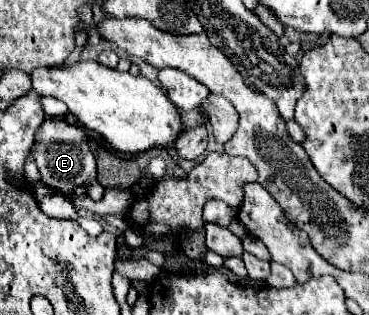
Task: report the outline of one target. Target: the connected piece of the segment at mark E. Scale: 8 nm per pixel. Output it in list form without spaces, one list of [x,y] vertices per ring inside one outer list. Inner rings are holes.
[[[45,119],[45,123],[39,127],[35,133],[35,143],[31,147],[31,155],[39,167],[41,181],[61,193],[73,195],[77,187],[85,187],[85,193],[93,201],[101,201],[105,189],[97,181],[97,167],[95,167],[95,157],[89,149],[87,135],[83,129],[69,125],[63,119]]]

